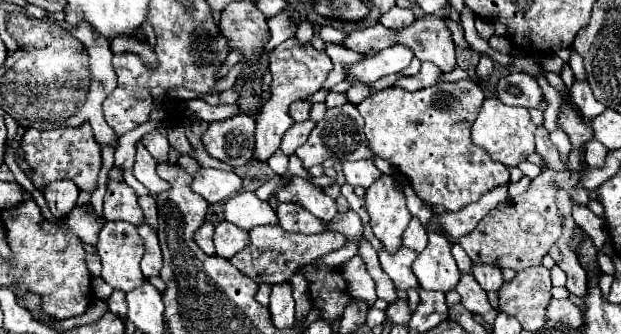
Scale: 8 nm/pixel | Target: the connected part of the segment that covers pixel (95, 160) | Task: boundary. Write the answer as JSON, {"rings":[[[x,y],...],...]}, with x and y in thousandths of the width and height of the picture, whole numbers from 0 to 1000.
{"rings":[[[100,380],[87,392],[61,392],[61,386],[42,386],[39,416],[39,482],[52,506],[45,536],[61,572],[71,572],[71,560],[93,536],[116,536],[129,572],[151,578],[158,566],[158,512],[164,500],[164,470],[158,428],[151,422],[148,380]]]}

